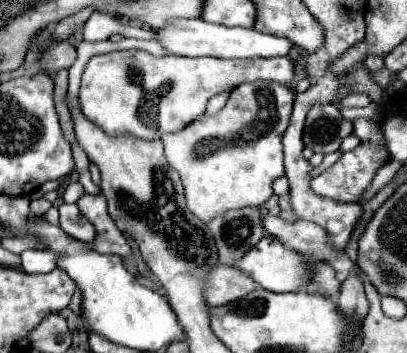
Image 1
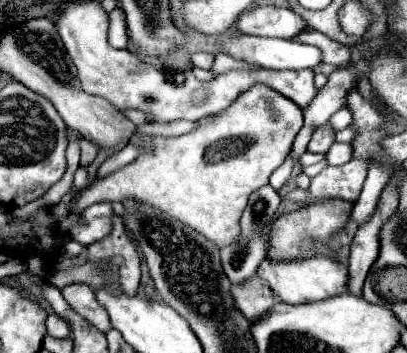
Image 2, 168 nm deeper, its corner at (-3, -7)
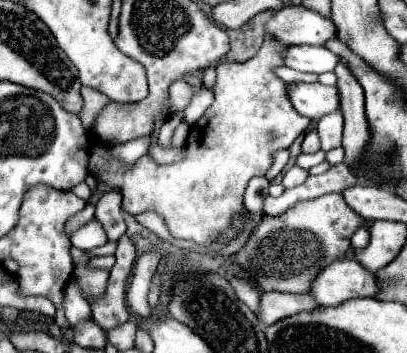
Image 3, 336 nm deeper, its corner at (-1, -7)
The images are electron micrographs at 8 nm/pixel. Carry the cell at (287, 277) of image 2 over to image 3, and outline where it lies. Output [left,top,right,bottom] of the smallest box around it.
[310,260,380,306]

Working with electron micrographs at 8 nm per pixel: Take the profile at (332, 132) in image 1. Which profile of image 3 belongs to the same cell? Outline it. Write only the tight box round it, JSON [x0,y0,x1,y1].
[302,130,320,152]

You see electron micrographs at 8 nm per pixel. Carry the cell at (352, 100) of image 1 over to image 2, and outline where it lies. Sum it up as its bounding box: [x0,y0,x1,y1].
[330,108,352,130]

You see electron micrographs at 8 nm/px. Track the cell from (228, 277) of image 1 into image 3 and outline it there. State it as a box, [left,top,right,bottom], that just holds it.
[260,292,318,326]

